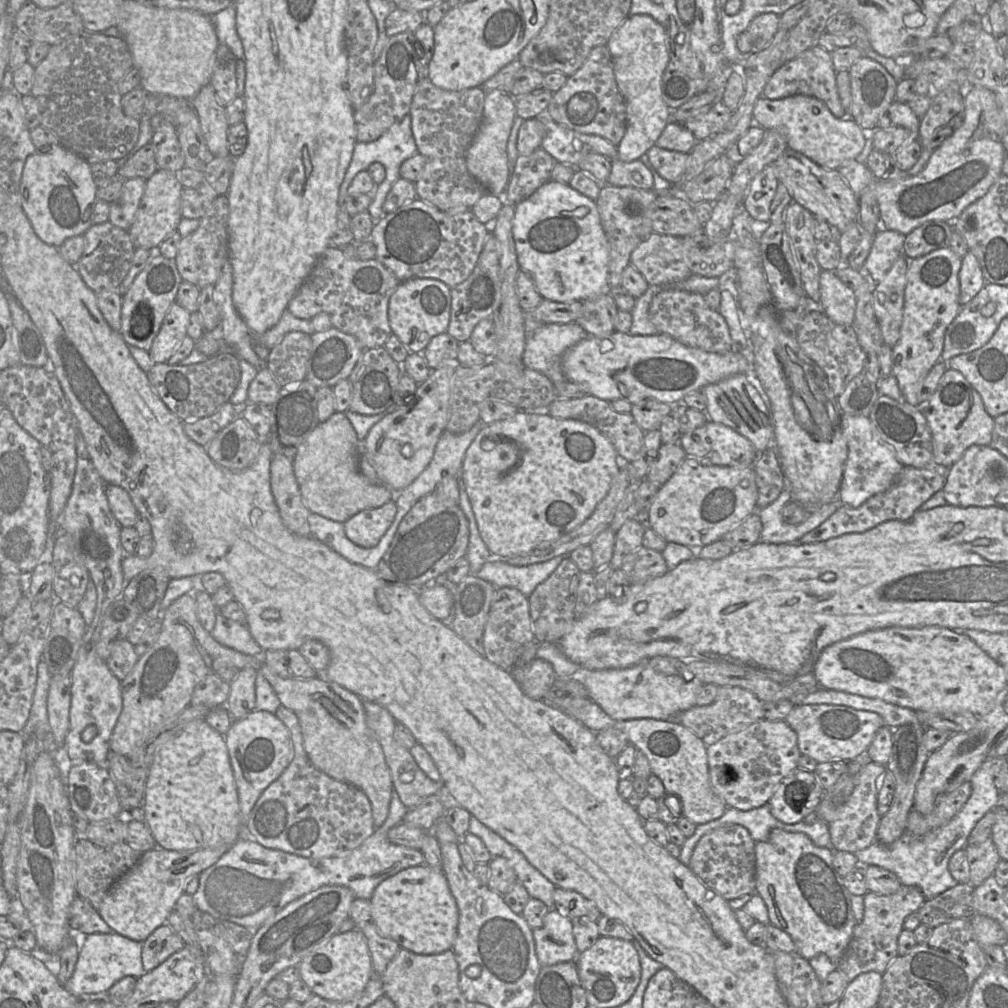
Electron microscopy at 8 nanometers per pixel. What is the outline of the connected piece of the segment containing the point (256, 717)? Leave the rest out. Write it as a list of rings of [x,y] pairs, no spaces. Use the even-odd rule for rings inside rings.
[[[253,710],[245,717],[234,720],[224,735],[234,774],[242,825],[263,791],[274,782],[288,766],[291,759],[290,734],[274,713]]]

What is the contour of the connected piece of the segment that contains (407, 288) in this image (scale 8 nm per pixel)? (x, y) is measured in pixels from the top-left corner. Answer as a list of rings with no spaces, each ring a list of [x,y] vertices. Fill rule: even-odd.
[[[412,278],[400,282],[388,303],[388,320],[409,353],[422,353],[436,335],[447,332],[451,311],[451,288],[440,280]]]

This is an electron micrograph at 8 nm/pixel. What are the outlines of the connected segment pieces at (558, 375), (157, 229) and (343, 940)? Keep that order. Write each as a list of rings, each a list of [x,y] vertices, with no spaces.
[[[577,323],[543,324],[527,335],[523,365],[544,374],[552,383],[568,381],[562,370],[563,355],[587,336]]]
[[[165,169],[157,170],[149,179],[141,198],[135,218],[127,230],[131,241],[136,248],[157,251],[159,245],[167,236],[178,230],[182,219],[181,191],[183,186],[177,174]]]
[[[357,928],[334,934],[326,943],[305,956],[297,967],[301,979],[314,995],[335,1002],[350,1001],[359,996],[373,976],[367,939]]]

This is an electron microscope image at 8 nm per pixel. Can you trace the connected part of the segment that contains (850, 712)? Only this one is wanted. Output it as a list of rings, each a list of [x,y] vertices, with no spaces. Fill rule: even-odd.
[[[795,705],[784,720],[797,734],[798,748],[801,755],[809,756],[817,763],[830,761],[850,762],[863,759],[877,731],[884,726],[882,718],[869,711],[855,710],[842,705]]]

